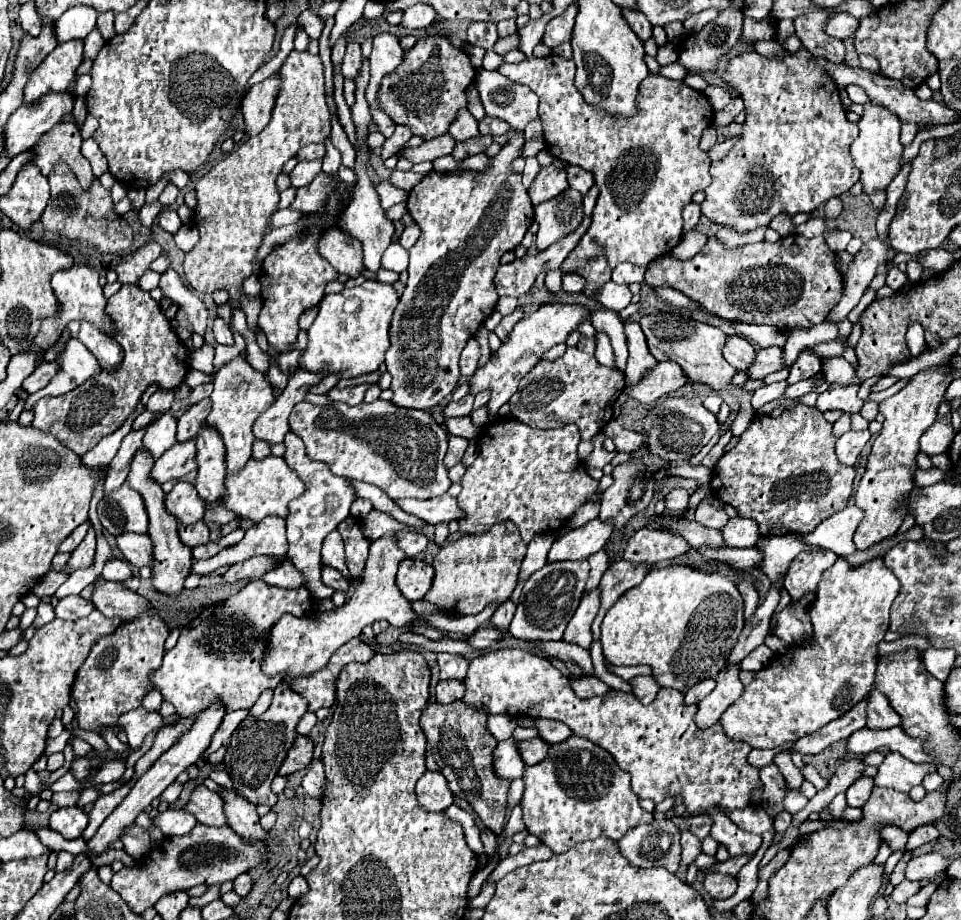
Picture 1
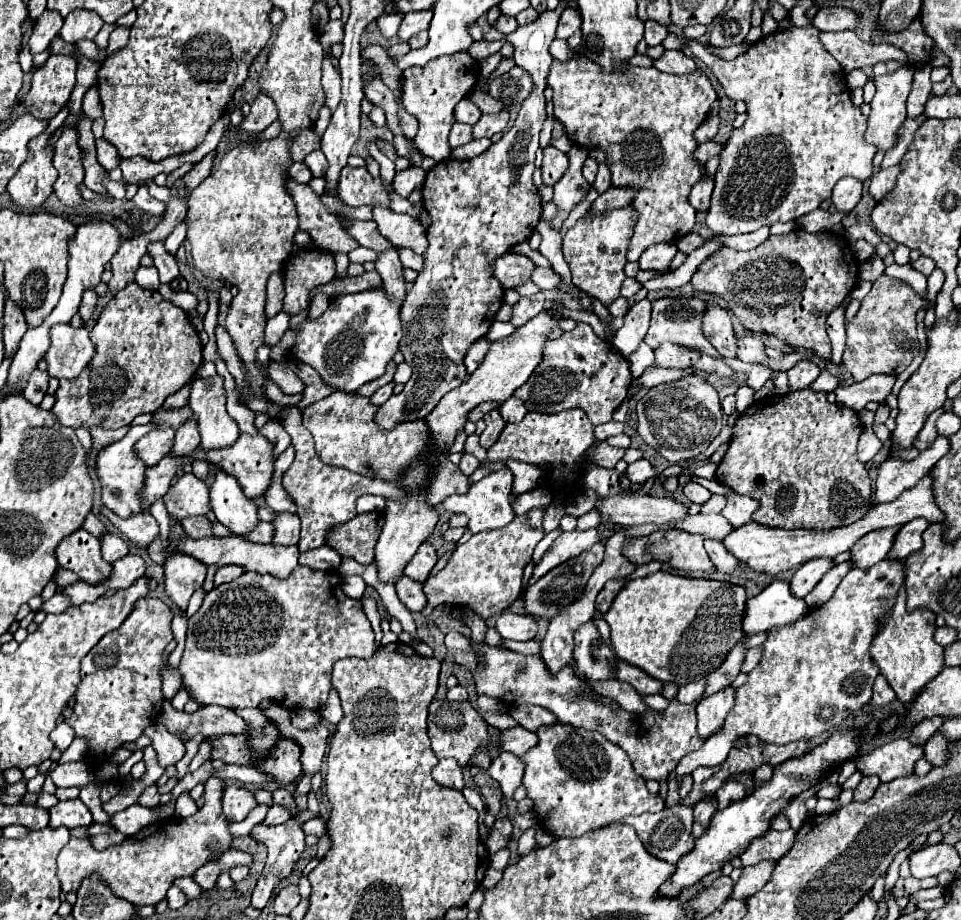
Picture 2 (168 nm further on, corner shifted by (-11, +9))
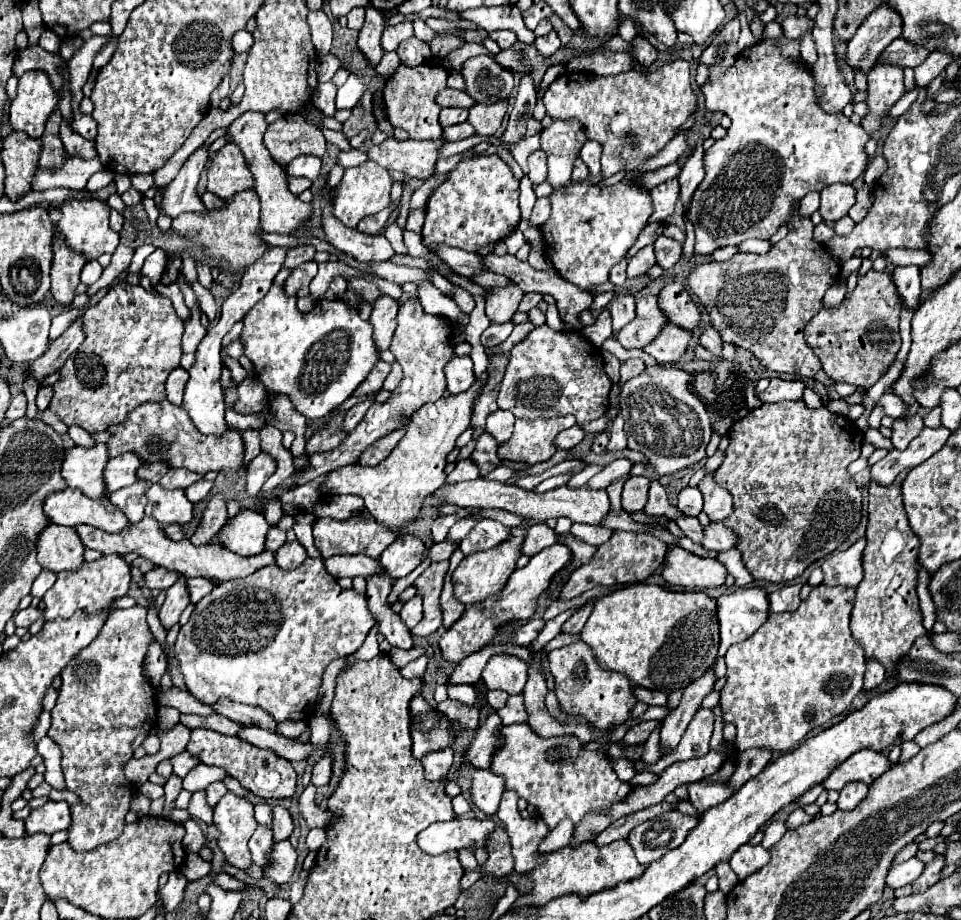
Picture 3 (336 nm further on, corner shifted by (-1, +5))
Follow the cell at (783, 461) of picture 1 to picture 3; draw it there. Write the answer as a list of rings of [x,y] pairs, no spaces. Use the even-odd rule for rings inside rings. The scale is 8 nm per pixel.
[[[782,400],[776,404],[762,404],[760,408],[752,410],[748,416],[744,416],[742,420],[734,422],[734,426],[728,432],[730,436],[730,446],[726,450],[726,458],[722,462],[722,466],[714,472],[714,480],[722,486],[726,486],[730,490],[730,494],[734,496],[734,512],[724,520],[724,526],[730,528],[736,536],[738,536],[738,544],[736,548],[742,554],[742,562],[748,568],[748,572],[756,578],[756,580],[768,580],[774,584],[786,584],[792,582],[794,578],[798,578],[810,564],[814,564],[816,560],[832,554],[858,526],[860,522],[860,512],[862,512],[862,494],[854,482],[854,478],[846,472],[846,466],[850,462],[854,462],[860,456],[860,446],[862,446],[862,432],[858,430],[856,424],[852,424],[848,418],[832,414],[828,408],[816,408],[816,410],[808,410],[806,404],[802,400],[798,402],[790,402],[790,400]]]

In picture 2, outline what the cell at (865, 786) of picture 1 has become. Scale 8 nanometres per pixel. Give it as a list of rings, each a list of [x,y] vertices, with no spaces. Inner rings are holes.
[[[866,776],[866,778],[858,784],[858,788],[854,790],[854,800],[856,800],[856,802],[864,802],[864,800],[872,798],[874,792],[876,792],[876,788],[878,788],[878,784],[880,784],[880,778],[878,778],[878,776]]]

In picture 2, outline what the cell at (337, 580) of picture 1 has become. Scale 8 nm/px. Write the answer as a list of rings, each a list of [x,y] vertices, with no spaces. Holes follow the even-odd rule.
[[[322,546],[312,552],[300,554],[302,566],[310,566],[314,570],[324,570],[324,572],[334,572],[340,566],[340,560],[342,560],[340,554],[330,546]]]

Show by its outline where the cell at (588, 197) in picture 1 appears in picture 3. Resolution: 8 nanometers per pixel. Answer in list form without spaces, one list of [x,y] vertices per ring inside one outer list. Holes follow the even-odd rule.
[[[588,140],[580,150],[580,158],[590,168],[590,178],[592,180],[600,178],[600,154],[602,154],[602,146],[598,142],[594,142],[594,140]]]

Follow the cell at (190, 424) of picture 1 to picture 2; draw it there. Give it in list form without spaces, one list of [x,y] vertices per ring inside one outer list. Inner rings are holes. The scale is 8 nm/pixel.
[[[188,418],[184,424],[180,424],[180,428],[176,430],[176,442],[172,446],[172,454],[174,456],[186,456],[190,452],[194,452],[200,444],[200,432],[196,428],[196,418]]]

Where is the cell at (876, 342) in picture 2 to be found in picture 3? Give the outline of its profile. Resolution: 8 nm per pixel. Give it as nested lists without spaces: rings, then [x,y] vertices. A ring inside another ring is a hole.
[[[870,270],[858,278],[854,292],[848,294],[840,306],[822,308],[810,320],[810,324],[806,324],[804,340],[810,344],[822,362],[824,372],[834,382],[848,382],[870,388],[880,380],[882,372],[890,368],[900,350],[900,312],[902,306],[890,274]]]

